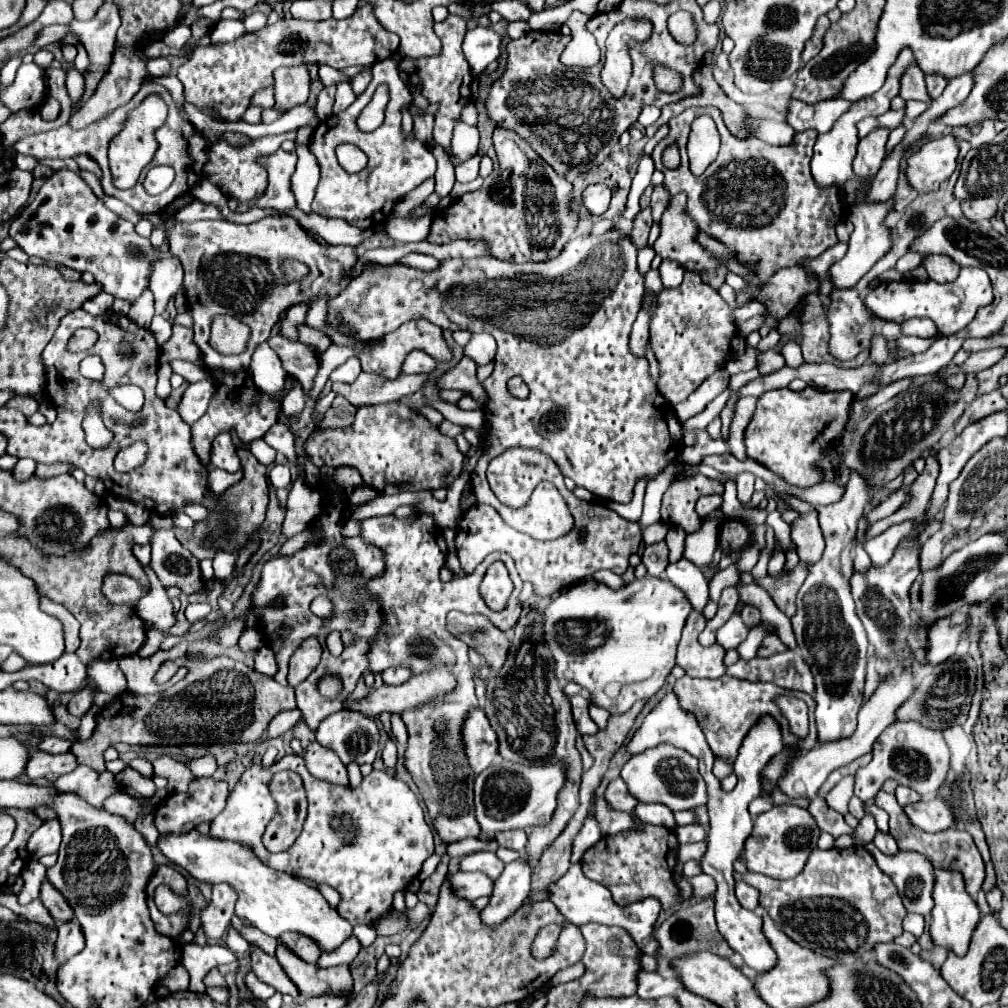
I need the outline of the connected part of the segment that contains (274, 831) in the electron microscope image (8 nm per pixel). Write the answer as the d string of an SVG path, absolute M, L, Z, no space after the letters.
M290 771L276 773L268 787L278 805L278 811L264 831L266 847L272 847L272 851L286 851L302 833L308 805L306 793L300 775Z

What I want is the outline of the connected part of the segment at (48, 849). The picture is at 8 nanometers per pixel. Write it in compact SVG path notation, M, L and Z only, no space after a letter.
M48 819L42 823L40 829L36 829L28 841L28 851L34 859L40 859L42 855L56 853L62 841L60 833L60 823L58 819Z

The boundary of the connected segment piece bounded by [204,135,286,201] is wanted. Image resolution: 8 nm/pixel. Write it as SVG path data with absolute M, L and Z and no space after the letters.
M266 135L266 137L260 137L260 139L254 139L248 147L242 147L242 149L234 149L228 143L210 145L208 147L208 159L210 159L210 163L208 163L208 167L204 167L204 171L206 171L204 177L208 177L210 183L220 185L222 193L226 197L236 197L238 201L252 201L258 195L262 195L264 189L266 189L266 185L268 185L266 169L260 167L256 163L256 159L262 157L262 155L274 153L284 139L286 139L284 135Z

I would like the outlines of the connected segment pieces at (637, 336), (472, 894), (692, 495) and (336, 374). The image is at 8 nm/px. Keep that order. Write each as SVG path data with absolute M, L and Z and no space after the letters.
M644 303L642 311L638 313L634 325L632 325L632 333L630 333L630 353L634 357L645 357L646 339L648 339L648 323L650 323L650 315L648 311L652 309L652 305Z
M462 871L456 875L450 875L450 881L454 883L452 887L458 891L458 895L470 901L482 895L492 895L492 889L494 889L494 881L482 873L464 873Z
M695 472L684 480L674 480L662 499L662 523L668 527L682 527L692 533L700 529L700 517L694 511L698 497L722 495L724 485Z
M351 357L340 367L336 367L330 375L330 381L342 381L342 383L352 383L360 375L360 360L357 357Z

